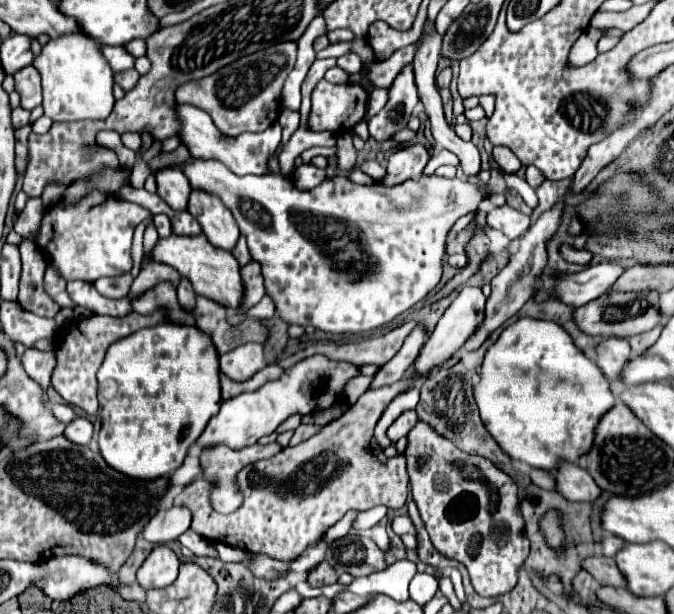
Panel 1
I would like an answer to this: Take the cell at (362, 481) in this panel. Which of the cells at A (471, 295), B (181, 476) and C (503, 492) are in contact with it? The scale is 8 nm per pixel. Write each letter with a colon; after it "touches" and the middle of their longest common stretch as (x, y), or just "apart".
A: touches (425, 372)
B: touches (192, 481)
C: touches (406, 470)

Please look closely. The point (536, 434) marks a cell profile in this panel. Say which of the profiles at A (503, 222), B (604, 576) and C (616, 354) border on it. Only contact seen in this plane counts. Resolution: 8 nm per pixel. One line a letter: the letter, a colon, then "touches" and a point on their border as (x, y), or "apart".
A: apart
B: apart
C: touches (601, 371)

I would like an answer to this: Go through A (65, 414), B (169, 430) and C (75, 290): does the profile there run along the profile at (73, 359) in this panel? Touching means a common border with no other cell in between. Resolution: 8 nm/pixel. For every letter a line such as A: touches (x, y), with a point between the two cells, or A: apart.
A: touches (69, 404)
B: touches (105, 354)
C: touches (102, 314)

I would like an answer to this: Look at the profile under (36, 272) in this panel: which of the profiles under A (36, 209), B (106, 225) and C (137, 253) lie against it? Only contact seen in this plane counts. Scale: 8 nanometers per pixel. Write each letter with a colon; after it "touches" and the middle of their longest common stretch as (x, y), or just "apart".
A: touches (30, 240)
B: touches (39, 250)
C: apart

